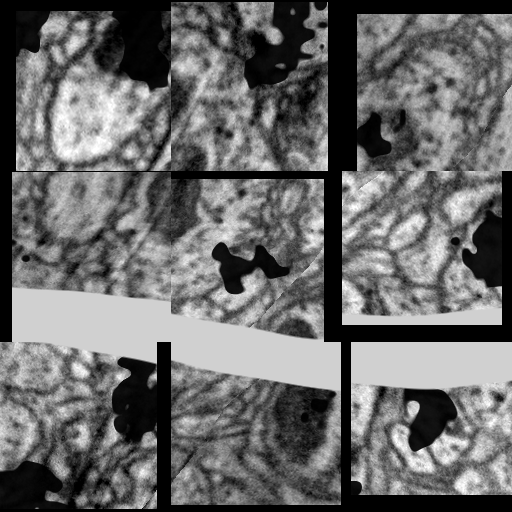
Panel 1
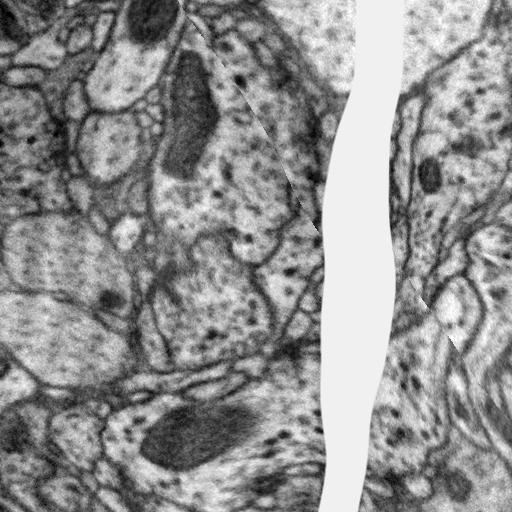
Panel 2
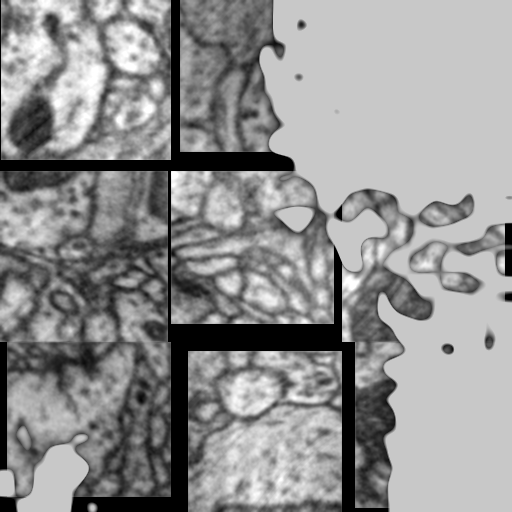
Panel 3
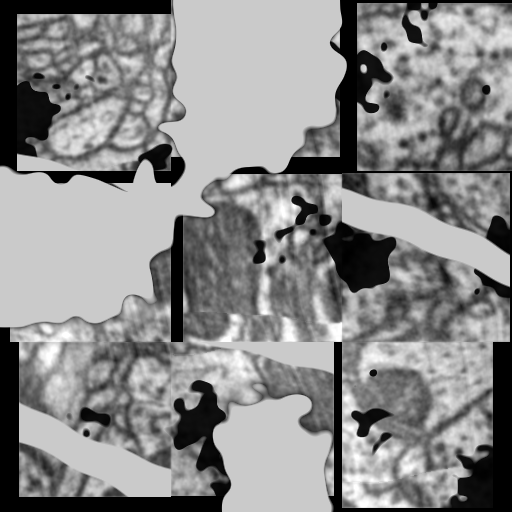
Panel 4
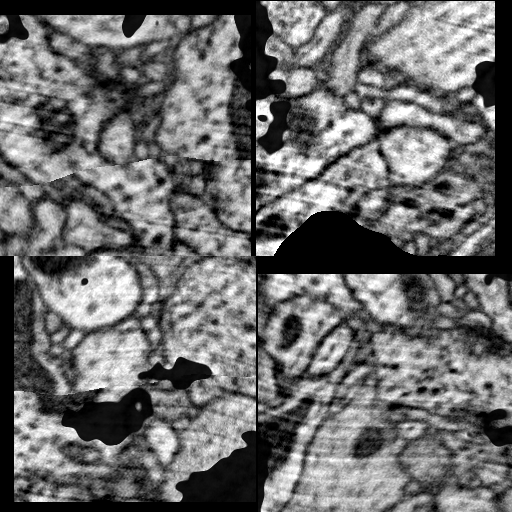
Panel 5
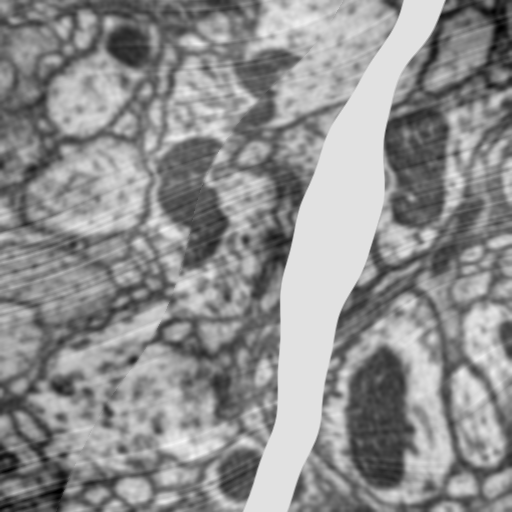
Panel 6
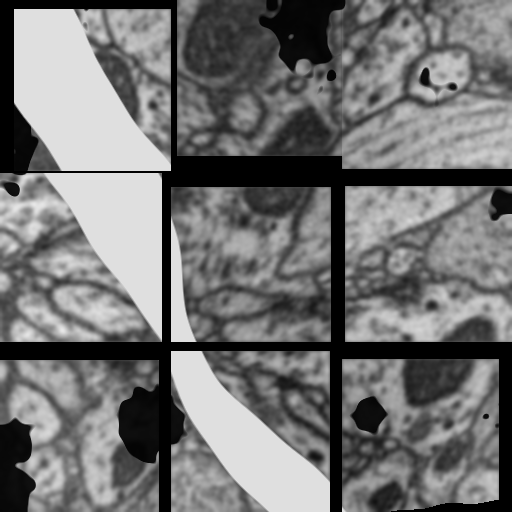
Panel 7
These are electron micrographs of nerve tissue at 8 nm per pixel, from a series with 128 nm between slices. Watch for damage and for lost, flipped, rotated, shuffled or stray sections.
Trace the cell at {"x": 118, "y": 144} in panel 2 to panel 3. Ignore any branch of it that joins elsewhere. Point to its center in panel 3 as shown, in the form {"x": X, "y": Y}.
{"x": 298, "y": 452}

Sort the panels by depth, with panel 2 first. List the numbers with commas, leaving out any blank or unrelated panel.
2, 5, 1, 6, 4, 3, 7

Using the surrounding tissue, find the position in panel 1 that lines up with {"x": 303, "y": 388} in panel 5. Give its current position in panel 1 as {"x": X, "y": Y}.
{"x": 439, "y": 484}

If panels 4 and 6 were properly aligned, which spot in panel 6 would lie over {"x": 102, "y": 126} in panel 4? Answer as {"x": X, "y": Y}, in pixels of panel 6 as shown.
{"x": 92, "y": 107}

